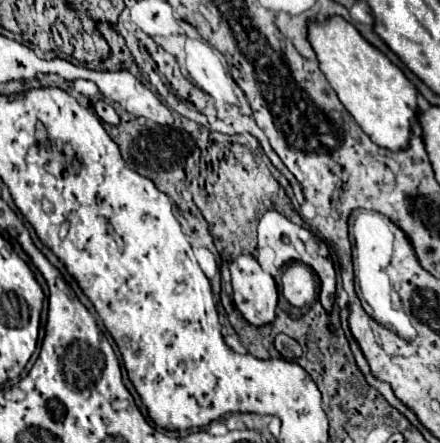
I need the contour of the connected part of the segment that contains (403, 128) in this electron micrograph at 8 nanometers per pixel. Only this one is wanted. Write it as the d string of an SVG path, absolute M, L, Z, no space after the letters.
M330 17L324 23L308 25L308 39L318 55L320 69L336 91L342 105L356 119L362 131L378 145L390 151L404 151L410 147L412 119L418 117L418 89L386 55L372 47L356 31L352 23L342 17Z

